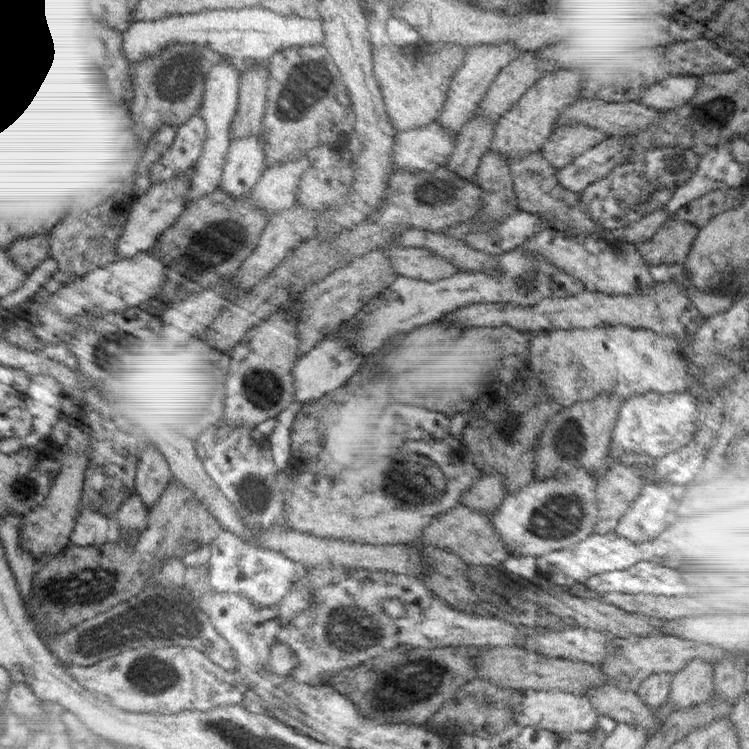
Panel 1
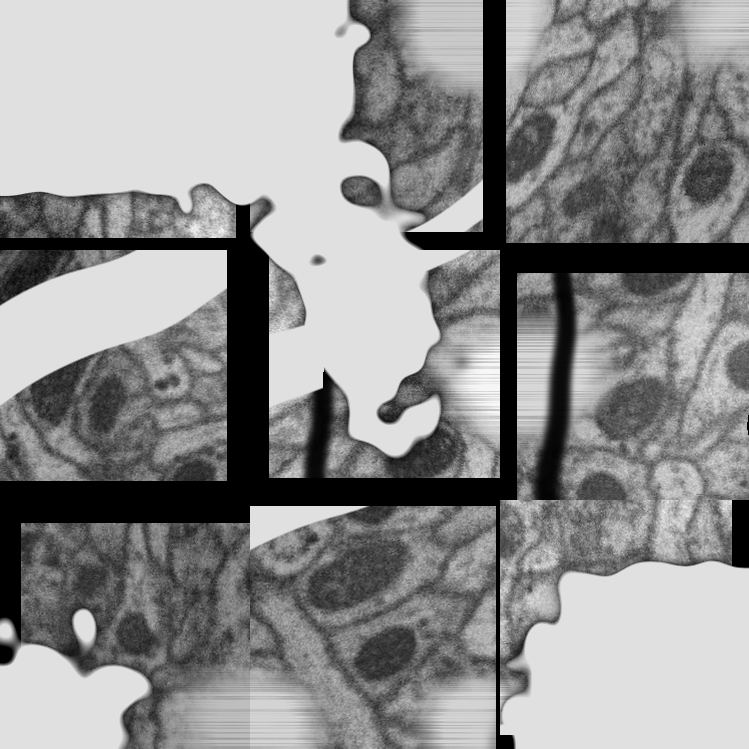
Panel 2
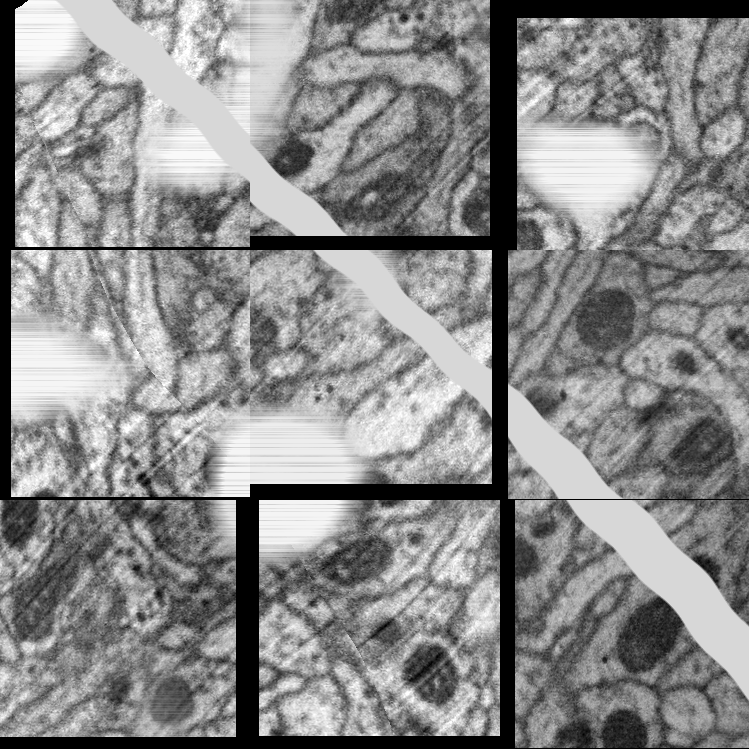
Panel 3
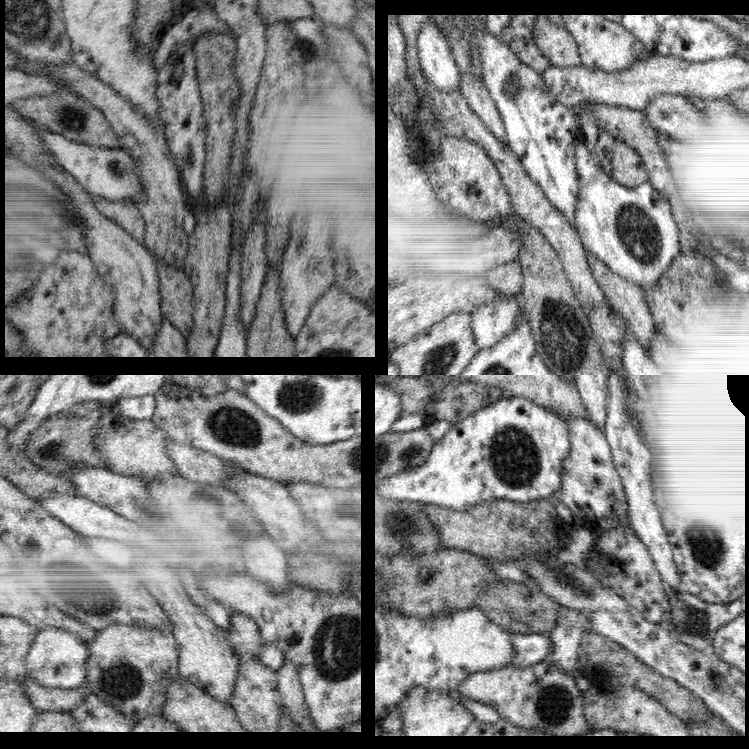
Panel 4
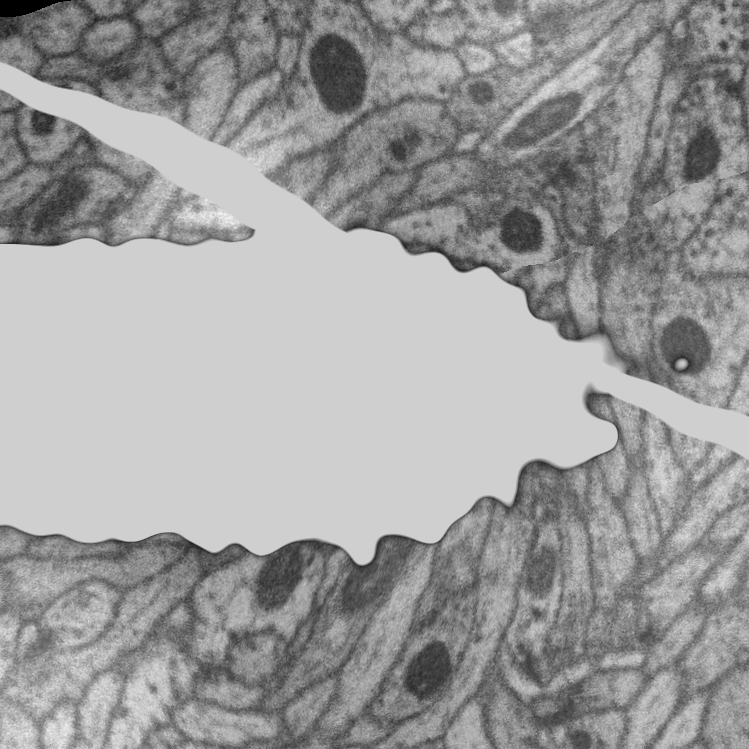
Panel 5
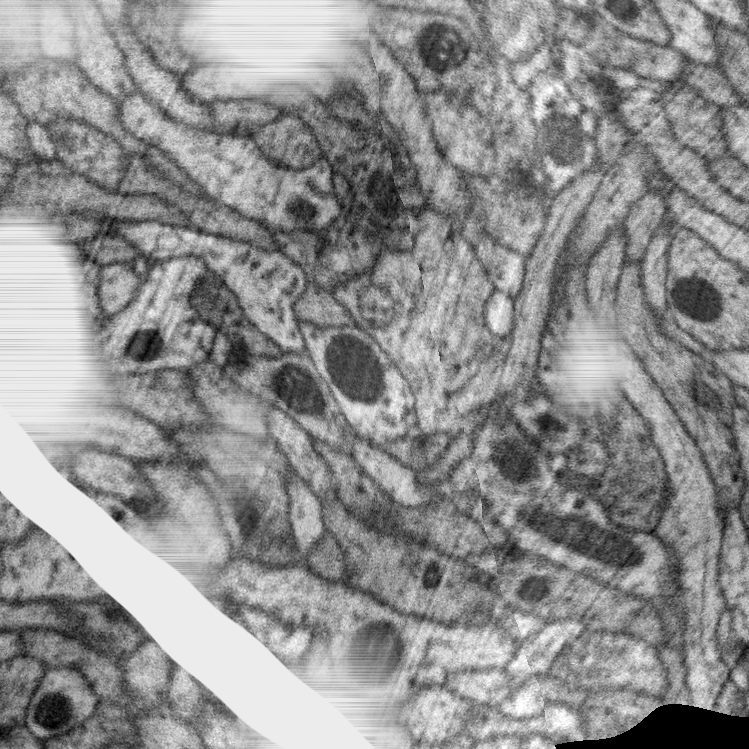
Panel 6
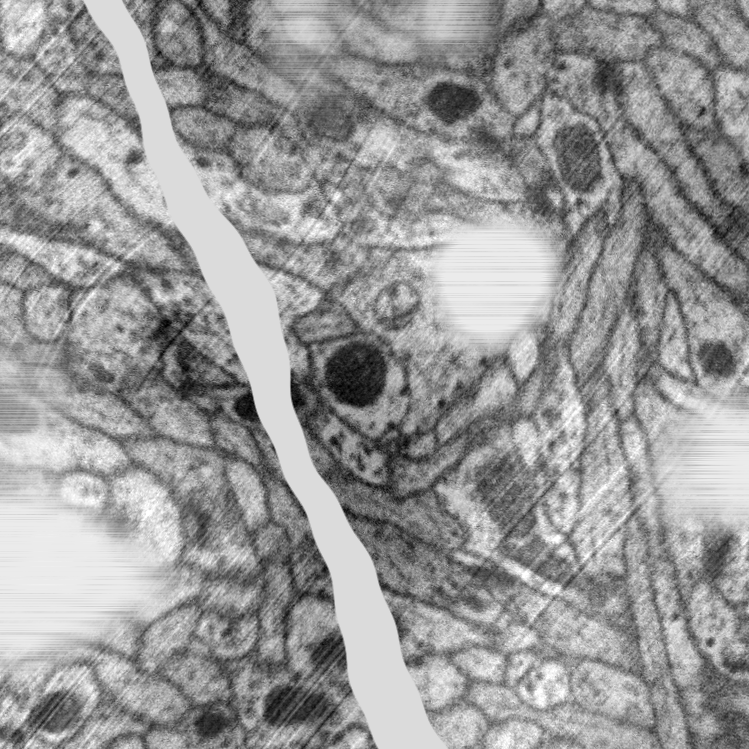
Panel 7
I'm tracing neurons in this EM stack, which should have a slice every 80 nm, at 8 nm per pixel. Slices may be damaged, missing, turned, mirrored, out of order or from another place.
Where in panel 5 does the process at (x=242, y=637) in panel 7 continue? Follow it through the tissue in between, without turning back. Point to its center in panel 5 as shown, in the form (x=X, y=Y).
(x=266, y=86)

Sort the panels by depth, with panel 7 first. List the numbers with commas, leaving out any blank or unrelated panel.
7, 6, 5, 4, 3, 2, 1

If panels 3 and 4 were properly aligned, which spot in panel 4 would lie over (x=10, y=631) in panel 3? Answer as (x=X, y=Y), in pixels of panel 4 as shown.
(x=713, y=634)

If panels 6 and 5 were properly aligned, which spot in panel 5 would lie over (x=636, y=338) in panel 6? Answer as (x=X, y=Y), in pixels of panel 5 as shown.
(x=608, y=308)

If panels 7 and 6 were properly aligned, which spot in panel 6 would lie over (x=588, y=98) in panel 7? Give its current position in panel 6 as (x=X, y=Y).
(x=586, y=93)

